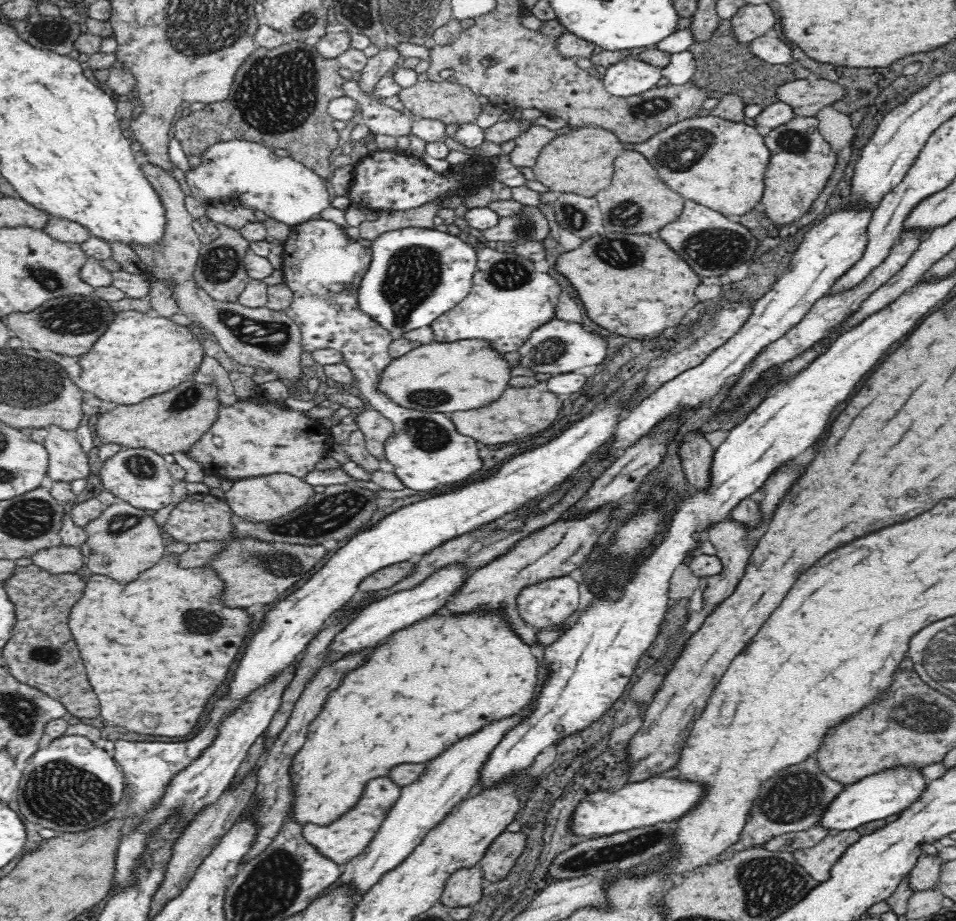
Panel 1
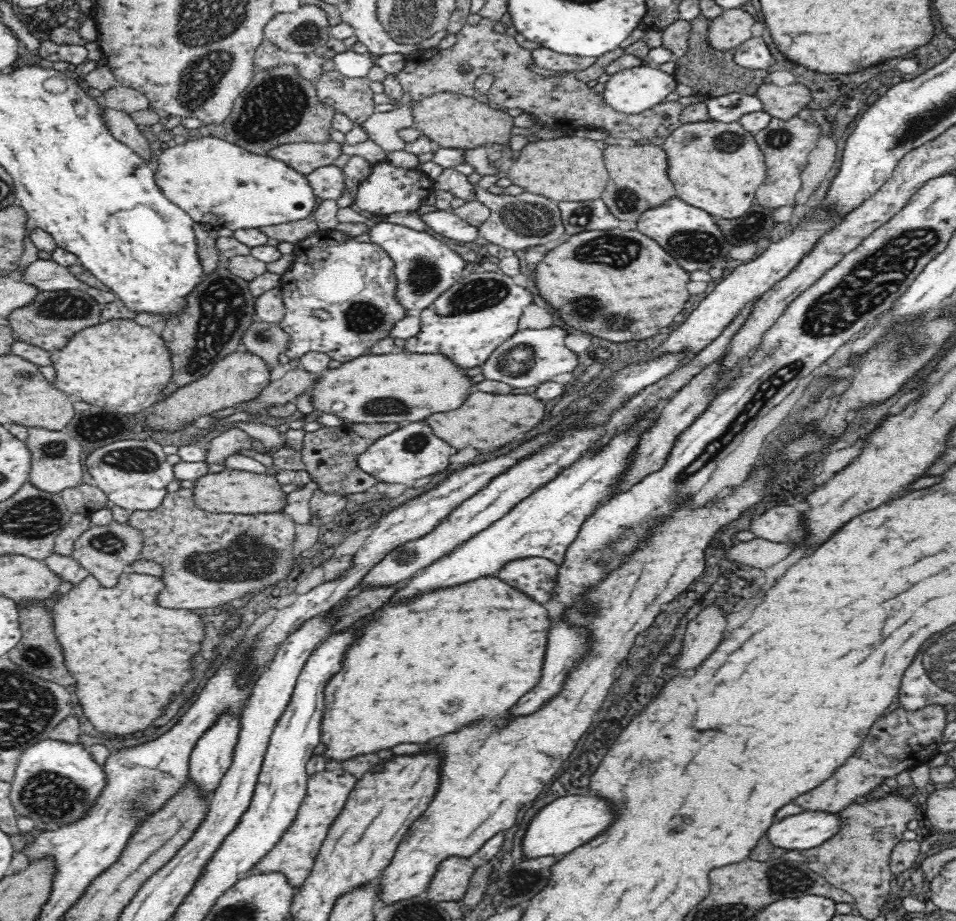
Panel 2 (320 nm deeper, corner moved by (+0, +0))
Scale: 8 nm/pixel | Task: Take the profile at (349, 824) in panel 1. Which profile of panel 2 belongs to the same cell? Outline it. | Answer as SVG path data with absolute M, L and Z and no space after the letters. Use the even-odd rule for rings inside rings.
M342 769L332 770L332 772L324 770L323 772L308 775L307 793L298 809L297 817L286 828L274 848L250 868L257 872L254 875L280 872L288 879L288 883L292 885L292 888L298 890L313 869L316 856L318 856L320 846L322 846L322 842L327 836L330 825L340 814L342 806L344 806L346 798L352 792L357 779L354 775Z

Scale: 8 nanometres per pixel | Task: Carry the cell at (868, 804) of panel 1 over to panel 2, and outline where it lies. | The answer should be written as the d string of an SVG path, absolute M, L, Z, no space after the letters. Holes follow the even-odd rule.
M802 812L772 824L767 830L768 841L786 851L816 848L832 838L844 817L826 812Z

